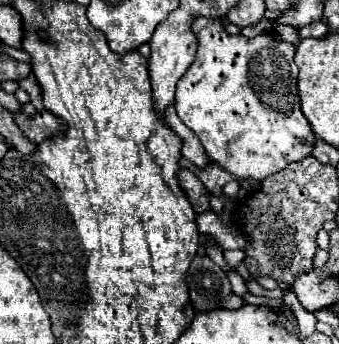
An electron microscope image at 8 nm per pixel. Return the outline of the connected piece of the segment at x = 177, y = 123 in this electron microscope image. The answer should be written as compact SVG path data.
M169 106L169 108L165 110L165 116L167 116L167 124L169 124L169 126L175 130L175 134L183 140L183 148L181 148L183 158L191 160L197 168L207 166L207 164L209 164L209 158L207 158L207 154L205 154L201 142L199 142L197 136L177 118L177 112L173 110L173 106Z

